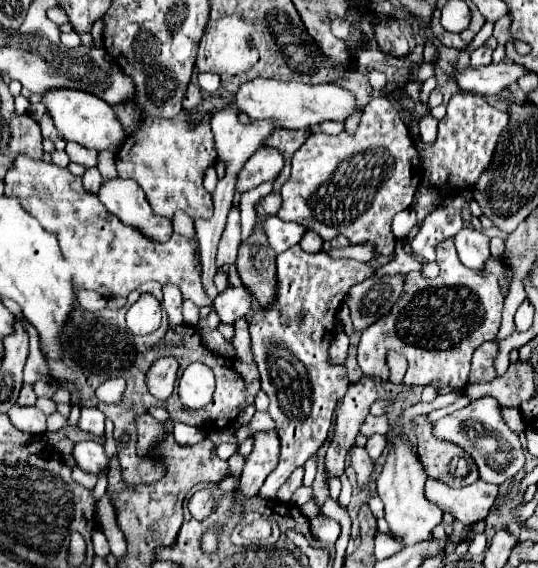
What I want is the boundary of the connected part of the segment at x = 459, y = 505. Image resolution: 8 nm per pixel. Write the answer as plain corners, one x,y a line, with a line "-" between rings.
429,478
425,484
425,496
465,526
475,526
493,506
497,498
497,486
479,478
475,484
455,490
447,484
439,484
439,480

